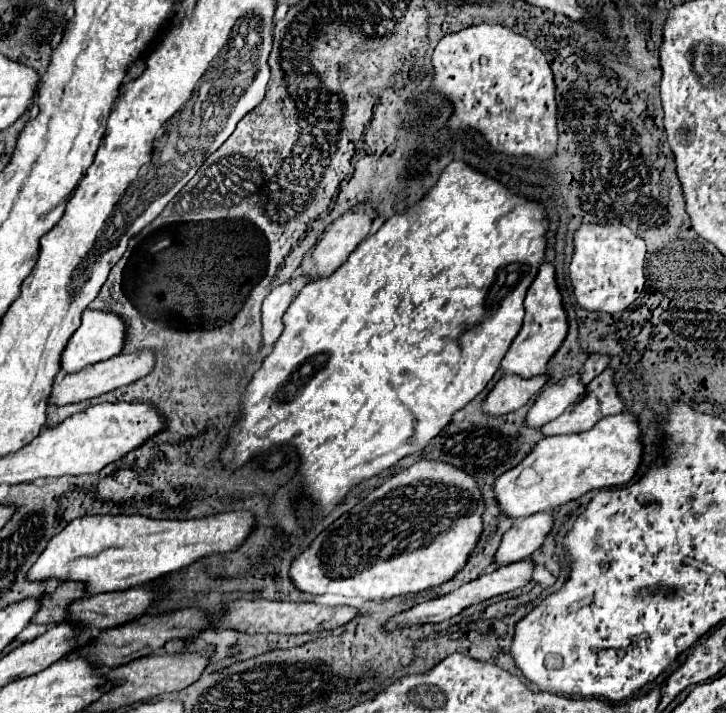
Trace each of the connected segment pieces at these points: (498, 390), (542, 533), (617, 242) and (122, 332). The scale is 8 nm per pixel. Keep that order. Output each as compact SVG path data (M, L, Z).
M518 374L502 376L484 400L484 410L496 414L508 414L522 408L536 392L540 392L550 380L550 374L538 374L534 378L520 378Z
M538 512L528 518L518 520L502 538L502 544L496 552L496 564L506 566L518 560L528 558L532 552L536 552L542 544L548 532L552 530L552 514L550 512Z
M584 224L574 234L574 256L570 264L570 282L578 304L590 312L616 314L626 310L644 288L646 244L628 226Z
M84 310L82 314L82 326L74 332L72 340L68 342L68 348L64 350L62 356L62 370L64 372L78 372L90 364L108 360L124 350L126 344L126 332L128 326L126 322L116 314L116 312L106 312L106 310Z

